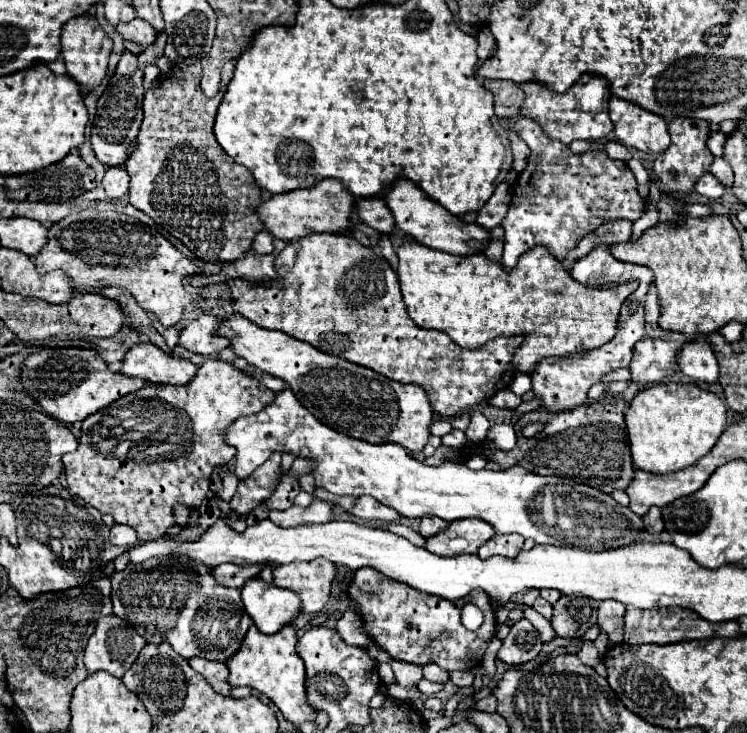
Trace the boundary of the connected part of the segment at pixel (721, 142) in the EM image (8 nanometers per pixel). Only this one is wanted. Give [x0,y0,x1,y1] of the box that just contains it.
[707,132,727,157]

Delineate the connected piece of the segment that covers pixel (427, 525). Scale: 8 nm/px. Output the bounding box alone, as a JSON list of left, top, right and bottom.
[419,516,447,538]

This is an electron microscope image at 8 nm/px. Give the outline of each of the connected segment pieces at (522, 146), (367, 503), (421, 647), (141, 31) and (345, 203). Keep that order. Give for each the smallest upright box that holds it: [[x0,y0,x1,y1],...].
[[507,128,529,172],[351,496,401,522],[349,568,495,672],[117,18,157,50],[257,178,355,240]]

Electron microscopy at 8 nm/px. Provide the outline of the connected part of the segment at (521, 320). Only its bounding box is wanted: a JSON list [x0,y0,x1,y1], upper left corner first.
[397,242,639,374]

